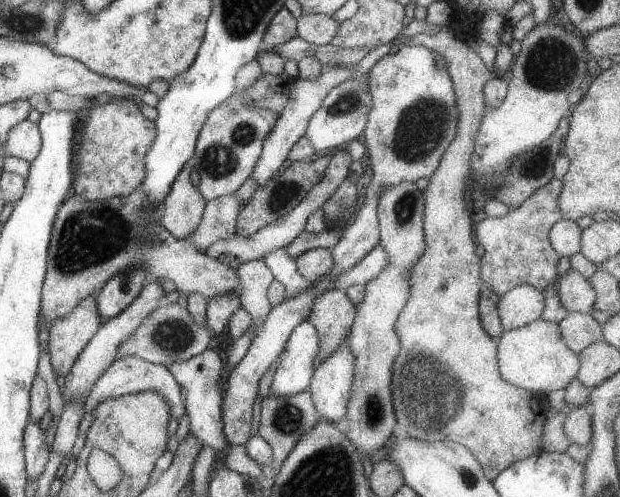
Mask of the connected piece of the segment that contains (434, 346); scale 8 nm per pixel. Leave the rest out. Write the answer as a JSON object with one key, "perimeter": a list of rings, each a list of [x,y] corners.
{"perimeter":[[[443,25],[433,35],[413,35],[401,44],[428,48],[445,62],[456,96],[458,121],[455,138],[441,155],[437,168],[428,177],[427,187],[422,192],[424,249],[410,266],[406,280],[410,293],[393,325],[399,341],[390,380],[394,413],[397,422],[405,425],[408,437],[425,442],[451,441],[468,448],[481,465],[483,474],[492,481],[510,464],[541,449],[540,436],[546,410],[542,408],[543,400],[540,397],[521,387],[514,387],[501,378],[496,361],[498,339],[489,336],[479,320],[478,298],[483,287],[480,282],[480,258],[475,254],[469,213],[463,208],[462,196],[463,185],[469,176],[474,136],[485,108],[482,90],[484,84],[493,78],[493,72],[487,71],[477,53],[463,40],[457,39],[449,26]]]}

